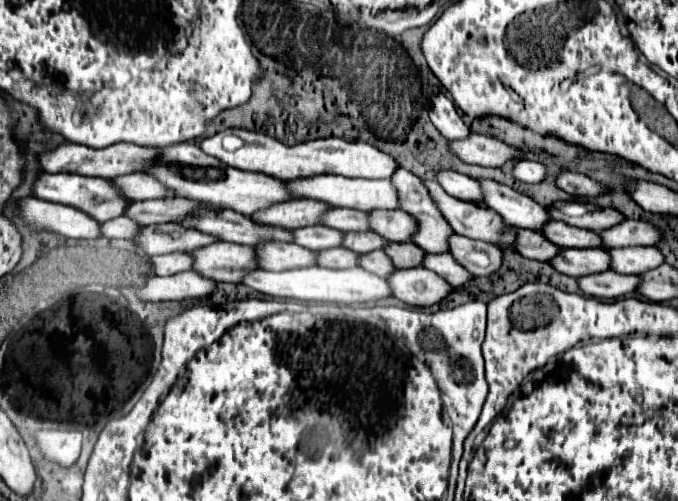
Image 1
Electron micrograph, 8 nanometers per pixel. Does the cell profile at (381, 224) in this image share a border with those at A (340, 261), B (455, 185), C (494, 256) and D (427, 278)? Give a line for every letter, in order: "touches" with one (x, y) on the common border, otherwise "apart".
A: apart
B: apart
C: apart
D: apart

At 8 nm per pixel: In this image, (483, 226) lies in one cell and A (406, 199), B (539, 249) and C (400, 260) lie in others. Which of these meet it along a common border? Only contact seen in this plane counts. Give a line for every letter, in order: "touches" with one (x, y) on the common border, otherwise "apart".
A: touches (436, 206)
B: touches (514, 238)
C: apart

